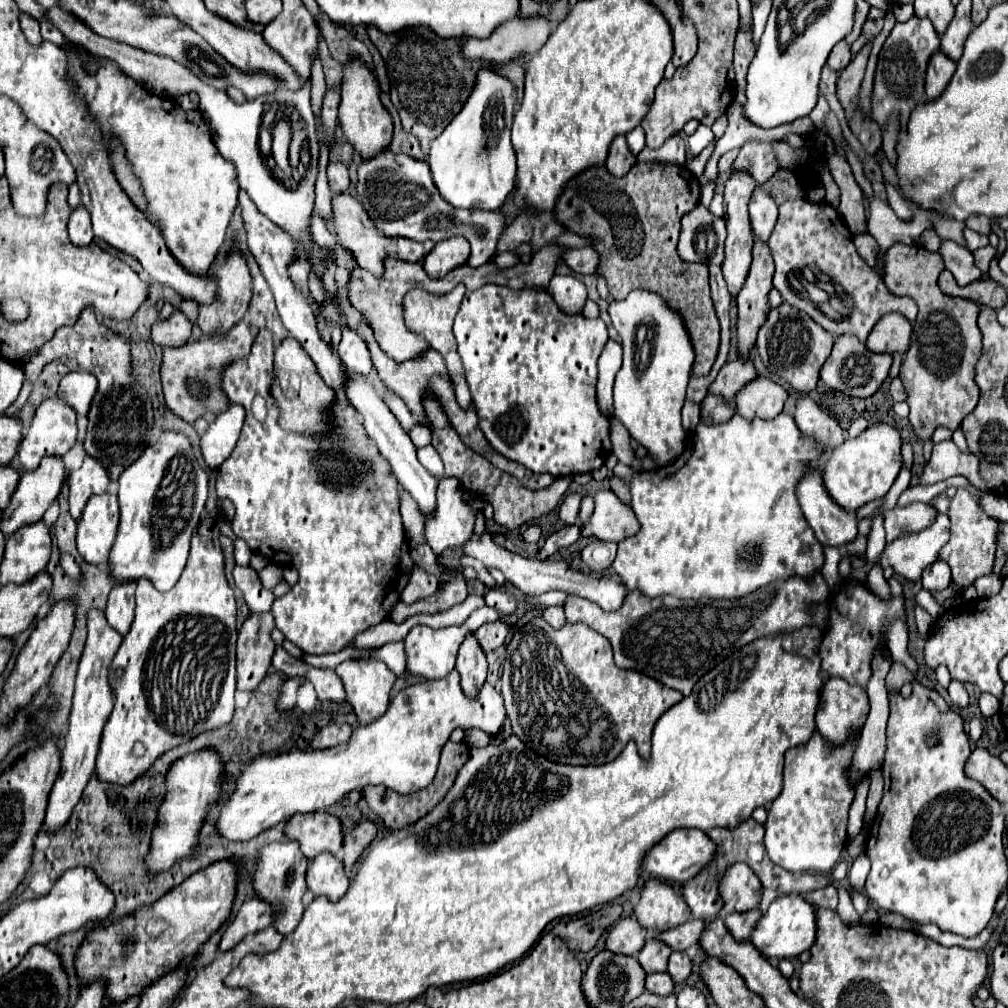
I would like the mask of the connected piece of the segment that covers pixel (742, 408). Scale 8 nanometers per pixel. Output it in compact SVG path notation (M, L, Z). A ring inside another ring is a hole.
M758 376L736 394L734 404L738 408L738 414L748 420L756 416L762 420L772 420L782 412L786 398L788 392L780 384Z

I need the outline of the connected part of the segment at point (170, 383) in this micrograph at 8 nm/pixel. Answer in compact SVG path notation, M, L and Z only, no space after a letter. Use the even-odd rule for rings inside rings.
M240 320L226 334L202 334L198 340L188 342L180 348L164 348L160 376L166 406L188 424L192 424L196 418L204 414L224 412L230 404L220 390L220 370L228 362L248 356L252 342L252 326L246 320Z

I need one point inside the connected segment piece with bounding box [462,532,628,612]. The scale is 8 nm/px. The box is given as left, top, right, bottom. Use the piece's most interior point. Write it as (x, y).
(532, 577)

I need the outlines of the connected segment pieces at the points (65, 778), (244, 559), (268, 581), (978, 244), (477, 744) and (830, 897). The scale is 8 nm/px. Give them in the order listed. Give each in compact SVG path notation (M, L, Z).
M92 608L92 610L88 610L86 618L88 618L88 640L86 640L84 654L80 658L78 674L76 674L76 692L74 692L72 714L70 714L70 730L64 738L64 748L62 748L62 768L60 768L60 774L50 792L46 818L40 828L40 832L44 832L44 834L52 834L52 832L60 830L72 816L74 806L78 804L90 776L94 774L102 728L114 708L114 696L112 696L112 690L108 684L108 668L110 668L110 662L112 662L118 646L122 644L122 636L118 632L114 632L114 628L110 628L104 612Z
M234 540L234 560L236 564L248 564L250 562L250 556L252 556L252 550L248 548L248 544L244 540Z
M268 564L264 570L258 572L258 576L260 576L260 582L264 584L264 588L272 590L282 580L282 568L276 564Z
M964 228L964 238L966 238L966 246L970 252L982 248L982 246L988 246L988 236L982 236L978 232L972 232L968 228Z
M474 728L474 730L468 730L468 740L470 740L470 744L472 744L474 748L482 748L488 746L492 738L490 738L486 732Z
M831 884L822 889L815 890L813 893L803 894L803 896L810 903L831 910L836 910L838 904L837 889Z

